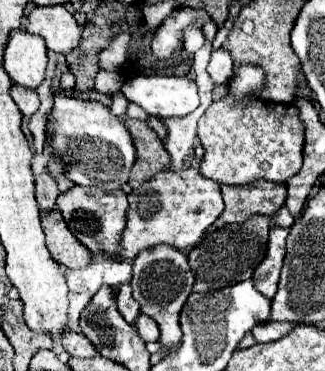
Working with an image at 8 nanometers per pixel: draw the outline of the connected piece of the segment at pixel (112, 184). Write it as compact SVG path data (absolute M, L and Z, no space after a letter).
M58 96L54 100L52 112L48 114L48 124L52 128L54 154L66 160L68 180L78 186L96 186L106 192L120 190L122 184L128 182L128 174L136 162L136 148L128 128L124 126L124 120L114 116L110 108L98 102Z

